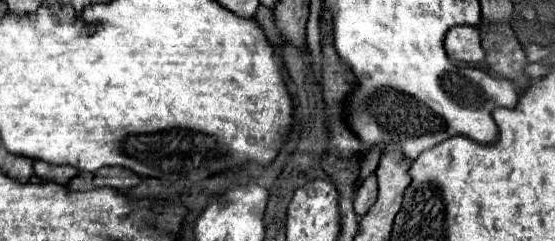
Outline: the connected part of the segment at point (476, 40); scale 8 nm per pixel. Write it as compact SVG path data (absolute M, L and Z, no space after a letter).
M475 25L451 27L445 37L445 51L451 59L465 63L480 63L485 60L481 47L481 29Z

